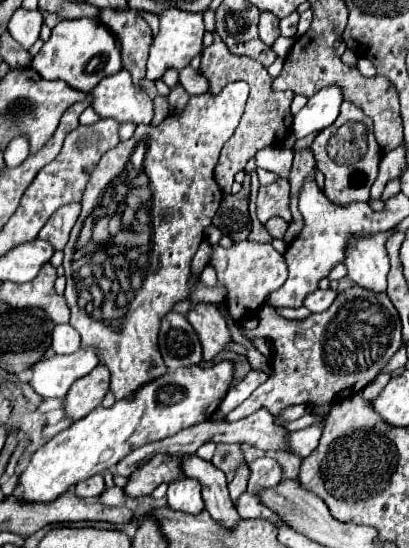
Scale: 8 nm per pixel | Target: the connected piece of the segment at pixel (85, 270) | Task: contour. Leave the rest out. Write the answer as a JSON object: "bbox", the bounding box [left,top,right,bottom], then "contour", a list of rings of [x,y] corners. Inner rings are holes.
{"bbox":[63,81,249,401],"contour":[[[245,81],[229,83],[217,97],[209,93],[193,95],[181,113],[167,117],[159,127],[137,125],[129,141],[121,141],[101,157],[83,191],[83,211],[63,249],[63,269],[67,277],[65,299],[71,309],[69,323],[81,335],[81,347],[101,347],[101,363],[111,371],[111,393],[117,401],[133,397],[137,389],[167,373],[157,347],[161,319],[173,311],[175,303],[189,295],[193,255],[223,197],[213,179],[213,169],[219,161],[221,147],[229,141],[243,115],[247,95],[249,85]]]}

